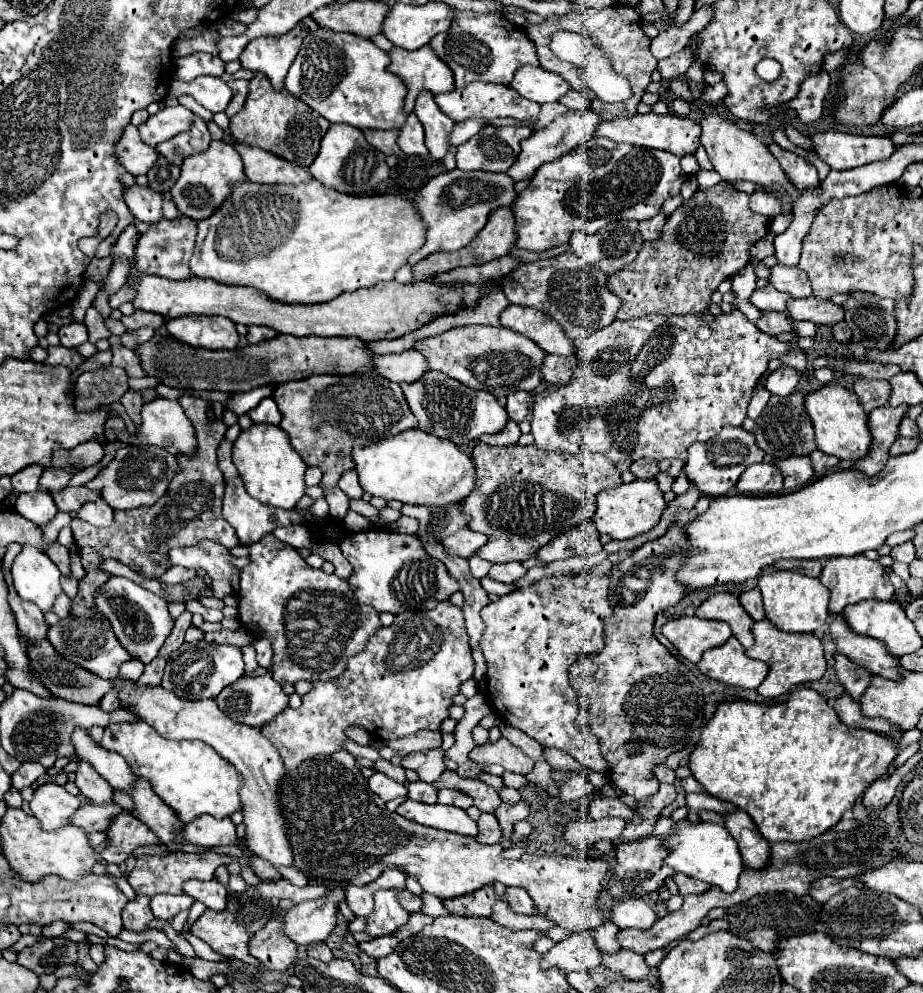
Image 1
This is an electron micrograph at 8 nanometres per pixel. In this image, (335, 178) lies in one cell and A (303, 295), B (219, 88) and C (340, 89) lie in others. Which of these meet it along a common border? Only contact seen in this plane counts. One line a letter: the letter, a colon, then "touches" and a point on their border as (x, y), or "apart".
A: touches (329, 186)
B: apart
C: touches (349, 124)

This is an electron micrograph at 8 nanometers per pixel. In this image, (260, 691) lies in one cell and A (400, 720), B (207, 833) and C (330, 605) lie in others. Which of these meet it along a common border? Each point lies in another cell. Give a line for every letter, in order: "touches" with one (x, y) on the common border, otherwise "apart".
A: touches (274, 718)
B: apart
C: touches (272, 677)

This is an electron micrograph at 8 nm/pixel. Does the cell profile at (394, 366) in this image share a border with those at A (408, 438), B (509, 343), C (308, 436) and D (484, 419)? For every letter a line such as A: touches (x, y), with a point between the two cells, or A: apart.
A: apart
B: touches (423, 356)
C: touches (386, 378)
D: touches (415, 380)

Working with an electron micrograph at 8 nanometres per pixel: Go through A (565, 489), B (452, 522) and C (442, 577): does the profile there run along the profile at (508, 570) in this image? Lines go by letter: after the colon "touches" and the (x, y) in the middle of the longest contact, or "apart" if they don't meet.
A: touches (508, 561)
B: apart
C: apart

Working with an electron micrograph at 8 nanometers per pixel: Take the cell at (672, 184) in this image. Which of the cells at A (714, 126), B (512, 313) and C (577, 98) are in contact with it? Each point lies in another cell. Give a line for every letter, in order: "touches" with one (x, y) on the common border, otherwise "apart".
A: apart
B: apart
C: apart

